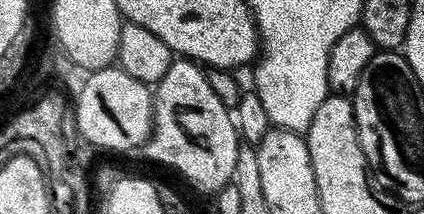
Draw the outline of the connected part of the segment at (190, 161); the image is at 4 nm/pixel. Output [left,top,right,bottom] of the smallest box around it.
[142,57,242,193]

